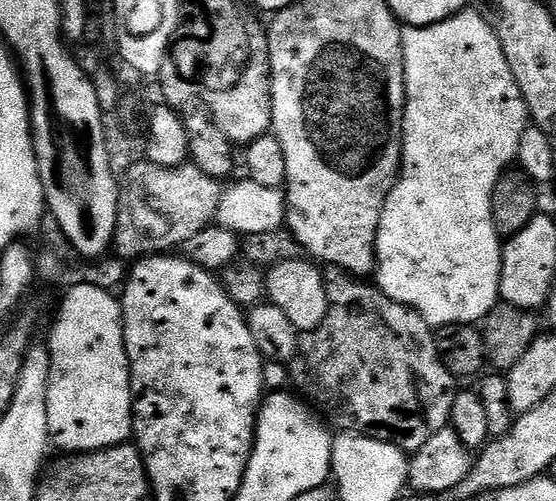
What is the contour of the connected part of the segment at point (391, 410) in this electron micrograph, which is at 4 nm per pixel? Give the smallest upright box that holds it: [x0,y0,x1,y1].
[291,265,459,451]

